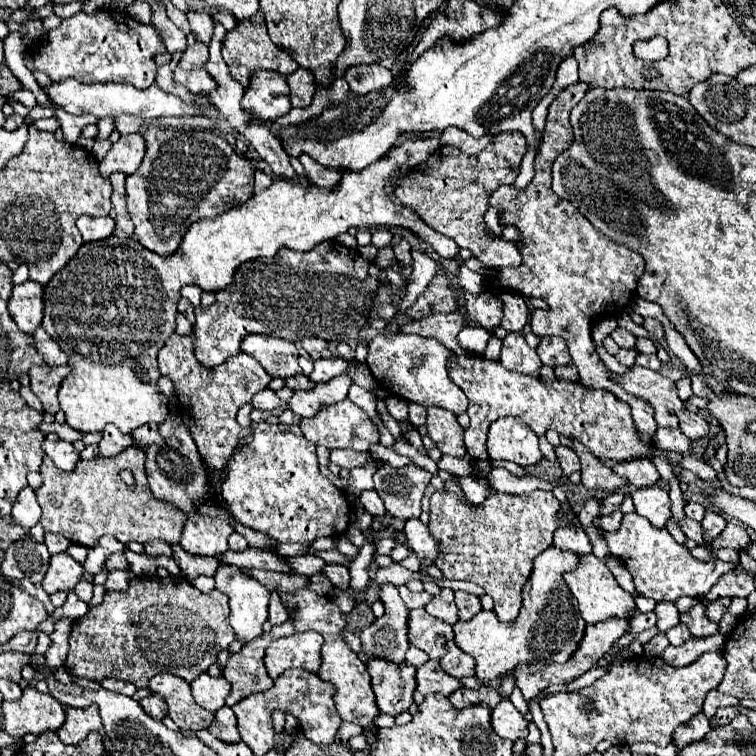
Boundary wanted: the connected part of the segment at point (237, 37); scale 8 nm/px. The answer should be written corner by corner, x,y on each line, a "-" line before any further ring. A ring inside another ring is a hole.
258,10
252,18
248,18
246,22
238,22
238,26
234,30
230,30
224,38
224,46
222,46
222,56
224,60
228,62
228,68
230,68
230,74
242,82
242,86
248,86
248,78
250,78
250,72
254,70
260,70
260,68
266,68
266,70
278,70
282,74
292,74
298,64
292,60
292,56
284,50
280,50
268,36
266,32
266,26
264,26
264,14
-
250,24
254,24
250,28

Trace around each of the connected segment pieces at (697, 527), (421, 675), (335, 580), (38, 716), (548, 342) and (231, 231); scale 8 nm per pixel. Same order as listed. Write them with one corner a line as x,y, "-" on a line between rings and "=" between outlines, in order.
684,518
680,526
682,526
686,538
694,540
698,546
706,546
704,536
702,536
702,524
700,524
700,522
694,522
694,520
690,520
690,518
=
428,660
424,666
418,668
416,680
418,680
418,690
424,696
434,694
434,692
450,696
462,688
462,682
458,678
452,678
450,674
446,674
442,670
442,666
438,662
432,662
432,660
=
326,564
322,568
322,574
326,574
326,578
340,590
344,590
350,584
348,566
344,566
344,564
=
26,686
18,701
3,701
4,732
14,738
28,732
42,734
46,730
58,730
64,724
64,708
50,694
38,692
34,686
=
548,336
548,338
542,338
538,348
536,348
540,360
544,366
566,366
570,364
570,354
568,354
568,346
562,338
556,338
556,336
=
416,138
416,140
406,140
404,144
392,148
384,158
380,158
380,162
374,162
372,166
368,166
368,168
364,168
364,170
358,170
358,172
356,172
356,170
344,170
344,172
340,172
340,182
338,182
336,188
332,188
332,190
328,190
328,188
318,188
318,186
314,186
314,184
298,184
298,182
292,182
292,180
276,178
268,190
264,190
264,192
260,192
260,194
254,194
248,202
244,202
244,204
240,204
240,206
234,206
232,210
226,210
226,212
220,214
220,216
202,218
202,220
194,222
194,224
188,228
188,232
186,232
186,236
184,236
180,248
176,250
176,254
172,254
172,256
168,256
168,258
162,258
162,256
150,252
148,248
144,248
140,242
136,242
136,240
132,240
132,238
122,238
122,236
114,236
114,234
112,234
110,238
98,240
98,242
86,242
86,244
82,244
80,250
76,252
76,256
74,256
74,258
72,258
72,260
70,260
70,262
68,262
68,264
46,284
46,288
44,288
44,324
42,324
42,326
44,326
44,330
60,344
60,348
68,354
68,358
70,358
70,360
68,360
68,366
72,368
70,376
62,382
60,392
58,392
60,410
66,414
66,422
68,422
74,430
80,430
80,432
102,432
106,424
116,424
124,434
130,434
132,430
136,430
138,426
142,426
142,424
146,424
146,422
162,424
162,422
166,420
166,416
168,416
168,398
156,388
156,380
158,380
158,376
160,376
160,372
158,372
158,362
156,362
156,352
162,348
162,344
166,342
166,338
176,330
176,318
174,318
174,316
176,316
176,304
178,304
178,300
180,300
180,288
186,286
186,284
198,284
198,286
202,286
202,290
206,290
206,292
222,290
224,286
228,286
228,284
232,282
234,270
236,270
242,262
252,260
252,258
262,258
262,256
276,256
278,248
282,248
282,246
292,248
292,250
300,250
300,252
306,252
306,250
312,250
312,246
318,244
318,242
322,242
322,240
332,240
332,238
336,238
338,234
346,232
350,226
356,226
356,228
362,228
362,226
364,226
364,228
370,228
370,226
404,226
404,228
410,228
412,232
416,232
424,242
432,244
432,250
434,250
438,256
442,256
442,258
452,258
452,256
456,256
456,254
458,254
458,244
456,244
452,238
448,238
448,236
444,236
444,234
440,234
440,232
428,228
428,226
424,224
424,221
412,209
393,203
392,200
388,198
388,194
386,194
386,178
394,178
394,172
402,172
402,170
412,170
412,168
416,168
416,166
418,166
420,162
424,162
436,148
440,148
440,140
438,140
438,138

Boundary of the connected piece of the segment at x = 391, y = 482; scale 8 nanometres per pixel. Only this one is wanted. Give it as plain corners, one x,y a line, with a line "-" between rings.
384,464
374,474
376,492
386,504
390,516
400,520
410,520
420,516
420,500
424,496
426,486
430,484
432,474
428,470
418,468
416,464
394,468

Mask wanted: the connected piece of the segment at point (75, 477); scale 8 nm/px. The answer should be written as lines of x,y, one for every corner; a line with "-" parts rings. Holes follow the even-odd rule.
128,448
128,450
124,450
124,454
118,454
118,456
110,456
110,458
98,456
94,460
80,460
74,470
62,472
60,468
54,466
54,462
48,456
44,456
44,462
40,468
44,484
36,490
36,498
38,498
38,504
42,508
40,524
48,532
58,532
64,538
68,538
70,542
76,542
76,544
82,544
88,548
92,548
106,534
112,534
116,540
120,540
124,544
128,544
132,540
144,544
146,540
154,540
154,538
166,540
172,544
180,542
180,534
184,530
184,518
188,518
188,516
180,510
174,510
172,506
168,506
164,502
158,502
152,496
152,490
150,490
148,480
146,480
144,462
146,462
146,454
140,448
-
122,470
130,470
134,474
132,486
128,486
120,478

